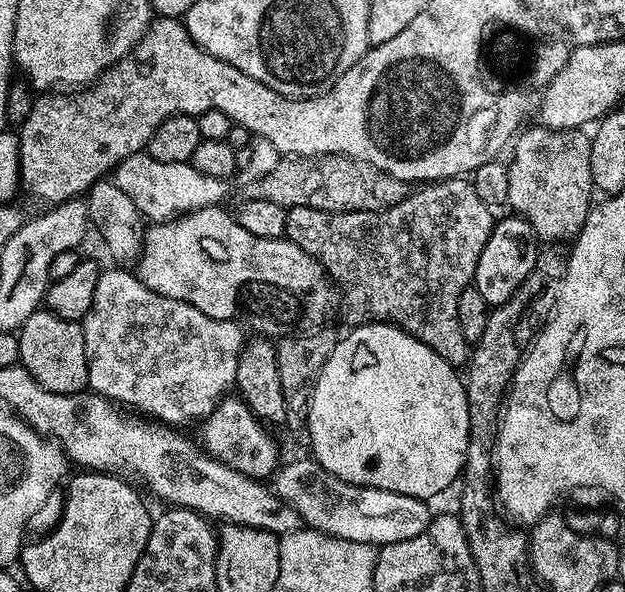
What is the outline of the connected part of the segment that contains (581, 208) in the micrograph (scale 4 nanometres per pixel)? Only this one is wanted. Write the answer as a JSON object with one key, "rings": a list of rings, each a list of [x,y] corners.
{"rings":[[[525,127],[511,145],[507,207],[530,222],[537,241],[548,246],[560,246],[575,240],[594,207],[594,185],[590,174],[592,138],[579,128],[554,130],[535,127]]]}

